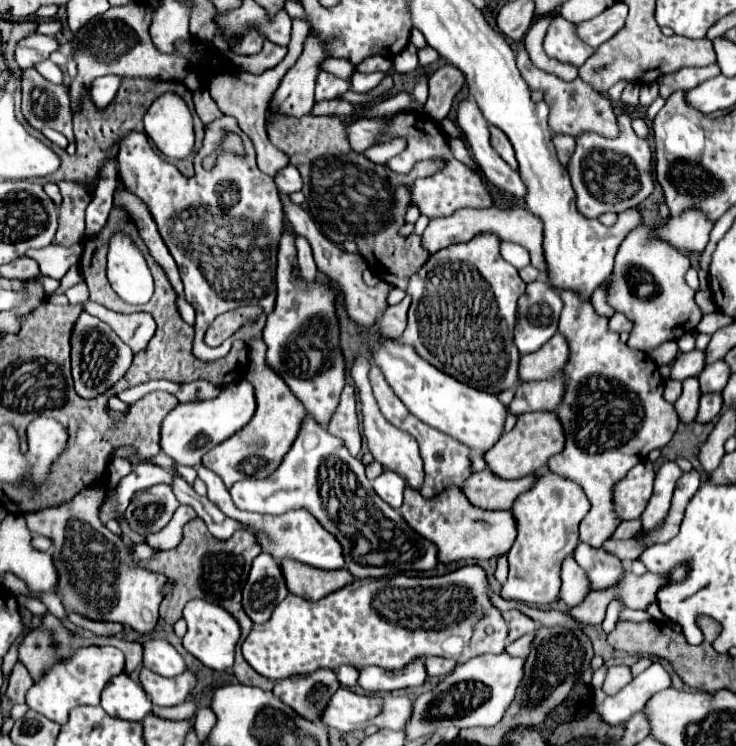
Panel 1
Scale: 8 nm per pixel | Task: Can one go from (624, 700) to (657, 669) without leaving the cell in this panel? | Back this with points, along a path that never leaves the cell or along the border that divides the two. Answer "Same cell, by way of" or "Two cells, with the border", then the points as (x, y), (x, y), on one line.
Same cell, by way of (643, 689)

